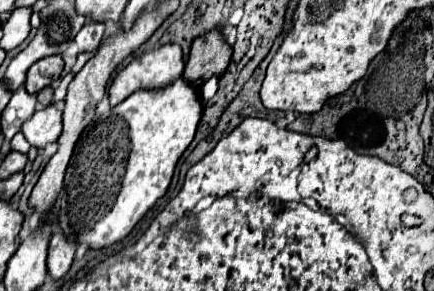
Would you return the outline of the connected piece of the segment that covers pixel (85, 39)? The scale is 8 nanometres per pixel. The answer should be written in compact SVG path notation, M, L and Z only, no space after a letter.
M86 22L84 28L76 34L76 44L80 52L94 52L104 36L104 24L102 22Z

